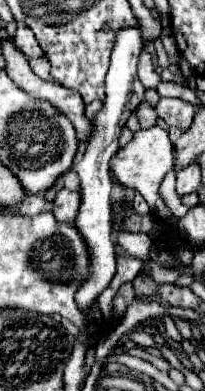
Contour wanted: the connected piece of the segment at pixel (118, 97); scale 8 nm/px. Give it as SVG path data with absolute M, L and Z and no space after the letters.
M123 29L117 35L115 49L111 53L111 67L105 75L107 99L103 103L101 113L93 119L93 135L85 147L83 157L75 165L79 181L81 181L81 209L79 209L75 227L85 237L85 243L91 249L89 255L93 255L93 269L89 271L89 279L77 291L77 303L85 311L97 299L97 295L109 285L109 281L113 279L113 273L115 273L115 245L111 239L111 231L113 231L113 227L111 227L111 221L113 221L113 215L111 215L113 177L111 177L109 165L111 165L113 155L119 149L117 139L119 139L121 129L125 127L125 121L137 109L137 105L143 101L145 89L137 79L137 59L139 59L141 47L143 47L143 39L141 39L141 33L137 29Z

